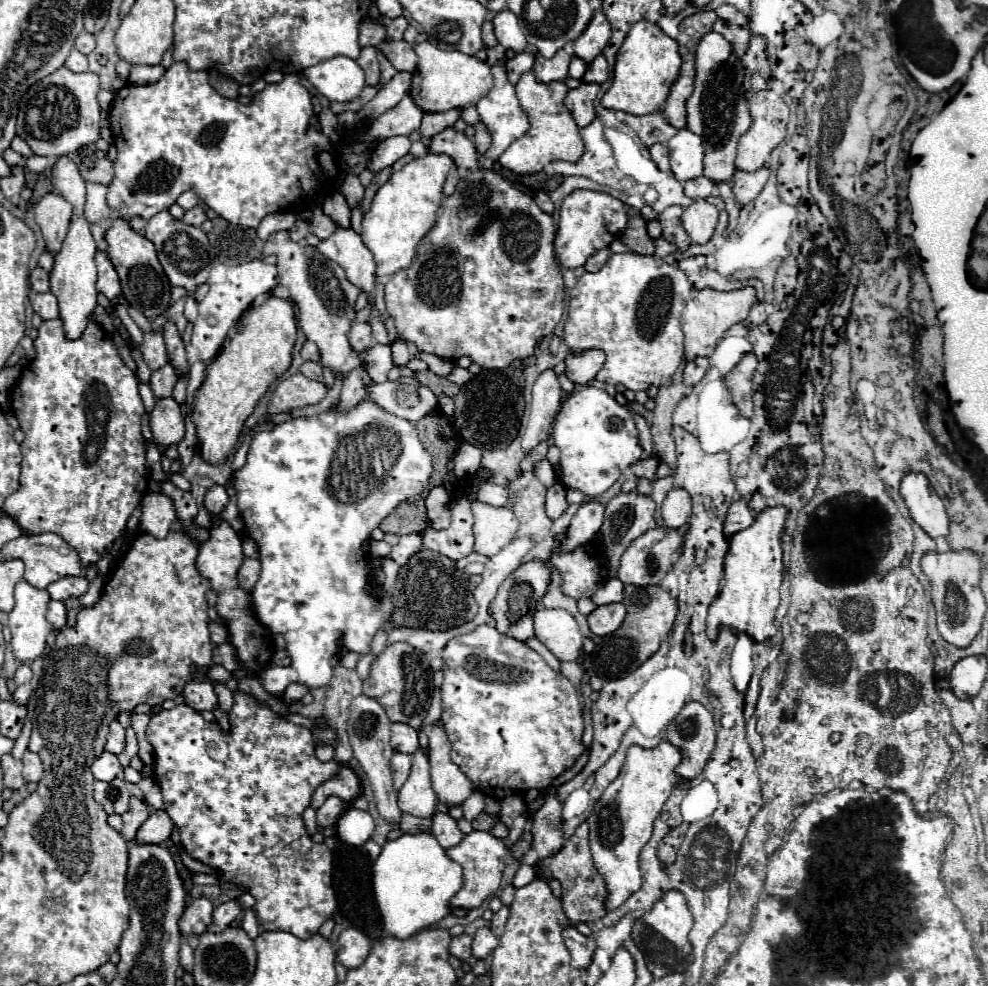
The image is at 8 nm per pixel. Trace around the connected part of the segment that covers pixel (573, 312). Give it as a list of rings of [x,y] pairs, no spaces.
[[[620,253],[612,255],[598,273],[584,273],[570,291],[570,309],[564,325],[564,343],[574,355],[582,355],[588,349],[600,349],[606,353],[604,367],[596,379],[608,385],[622,383],[632,391],[648,391],[650,387],[670,387],[676,369],[684,361],[680,315],[684,305],[692,299],[692,285],[682,269],[656,257]]]

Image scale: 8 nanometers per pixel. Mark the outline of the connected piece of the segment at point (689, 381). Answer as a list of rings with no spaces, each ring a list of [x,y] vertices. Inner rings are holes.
[[[698,357],[694,361],[688,361],[686,363],[686,369],[684,369],[684,385],[696,385],[702,381],[702,377],[706,375],[710,363],[706,357]]]

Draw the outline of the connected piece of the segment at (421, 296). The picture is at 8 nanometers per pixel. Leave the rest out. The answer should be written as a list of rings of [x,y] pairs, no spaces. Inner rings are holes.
[[[446,127],[436,137],[432,137],[430,151],[450,155],[456,163],[460,181],[458,181],[458,187],[456,187],[454,195],[450,195],[442,201],[442,205],[436,213],[436,225],[426,233],[426,237],[418,245],[418,253],[416,253],[416,259],[414,259],[412,267],[394,273],[394,277],[386,283],[386,287],[384,287],[384,291],[386,291],[386,313],[394,319],[394,325],[398,329],[398,337],[414,343],[418,347],[418,351],[432,353],[432,355],[442,357],[446,361],[470,357],[472,363],[478,363],[482,369],[506,369],[514,359],[526,359],[526,357],[534,355],[536,345],[546,335],[550,335],[554,331],[554,327],[560,323],[562,313],[564,313],[564,281],[562,281],[562,273],[560,273],[560,267],[558,267],[558,261],[556,261],[556,255],[554,255],[554,235],[556,235],[554,221],[548,213],[544,213],[534,203],[532,197],[528,197],[520,189],[512,187],[500,175],[490,175],[486,169],[482,169],[480,163],[478,163],[478,153],[476,153],[472,141],[462,131],[456,131],[454,127]]]

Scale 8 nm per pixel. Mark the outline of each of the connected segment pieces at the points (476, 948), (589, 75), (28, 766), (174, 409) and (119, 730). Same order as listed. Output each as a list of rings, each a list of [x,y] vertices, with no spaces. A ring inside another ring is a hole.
[[[482,927],[476,931],[474,935],[474,943],[472,943],[472,955],[476,959],[486,959],[496,947],[498,947],[498,937],[488,929],[488,927]]]
[[[603,54],[598,55],[589,65],[584,77],[582,77],[582,81],[584,83],[598,83],[598,85],[608,81],[608,65],[606,65],[606,59],[604,59]]]
[[[26,751],[24,757],[22,757],[22,763],[24,763],[22,777],[24,777],[26,781],[40,781],[40,779],[42,779],[44,769],[42,769],[42,761],[40,761],[40,757],[38,757],[36,753]]]
[[[160,399],[150,415],[150,429],[158,445],[178,445],[184,437],[184,417],[174,399]]]
[[[118,721],[110,723],[110,733],[108,733],[108,741],[104,749],[114,755],[120,755],[124,751],[124,727]]]

